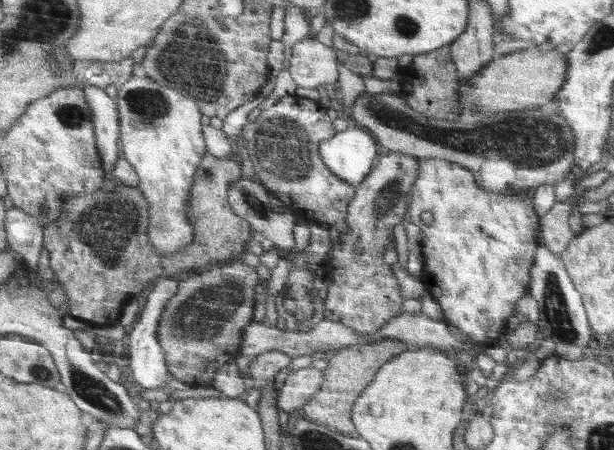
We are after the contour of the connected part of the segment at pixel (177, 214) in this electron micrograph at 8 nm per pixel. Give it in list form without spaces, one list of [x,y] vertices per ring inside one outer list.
[[[132,76],[118,91],[115,100],[120,116],[120,140],[125,159],[137,172],[137,186],[150,205],[149,239],[160,254],[169,255],[188,246],[197,234],[186,211],[195,173],[204,159],[203,115],[195,100],[155,83],[149,76]]]

